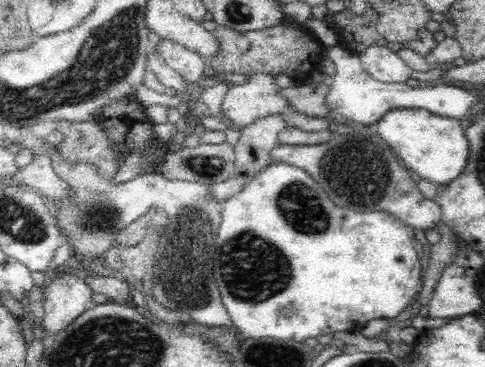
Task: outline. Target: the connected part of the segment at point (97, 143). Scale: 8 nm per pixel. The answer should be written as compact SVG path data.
M74 122L63 129L66 139L56 149L70 163L91 163L106 179L113 178L120 167L119 149L113 147L107 133L98 122Z

